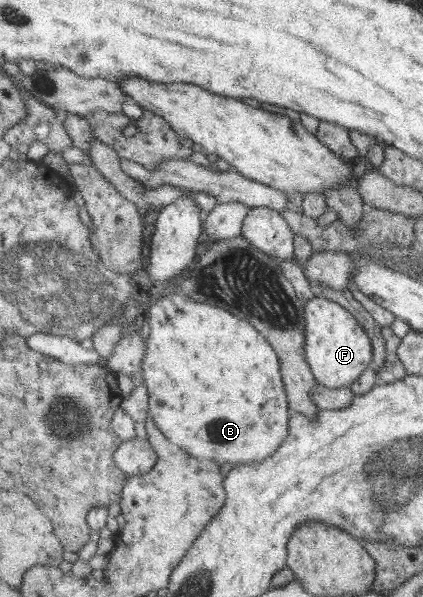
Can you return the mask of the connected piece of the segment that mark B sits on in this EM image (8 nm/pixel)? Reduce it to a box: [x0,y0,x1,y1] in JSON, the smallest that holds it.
[142,293,289,465]

